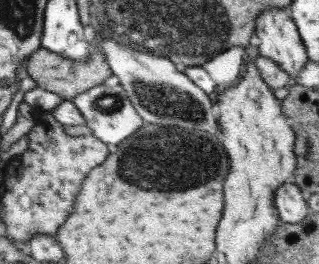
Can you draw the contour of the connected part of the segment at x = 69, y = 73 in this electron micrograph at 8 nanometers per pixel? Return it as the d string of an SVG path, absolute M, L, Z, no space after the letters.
M90 33L89 35L91 51L89 52L90 56L86 62L72 61L72 59L67 59L43 47L34 51L28 57L26 71L29 73L29 76L37 82L37 87L45 89L45 91L57 93L57 95L61 96L64 100L71 100L81 92L87 91L91 87L101 85L106 79L114 75L107 63L105 54L100 48L100 39L95 33Z

